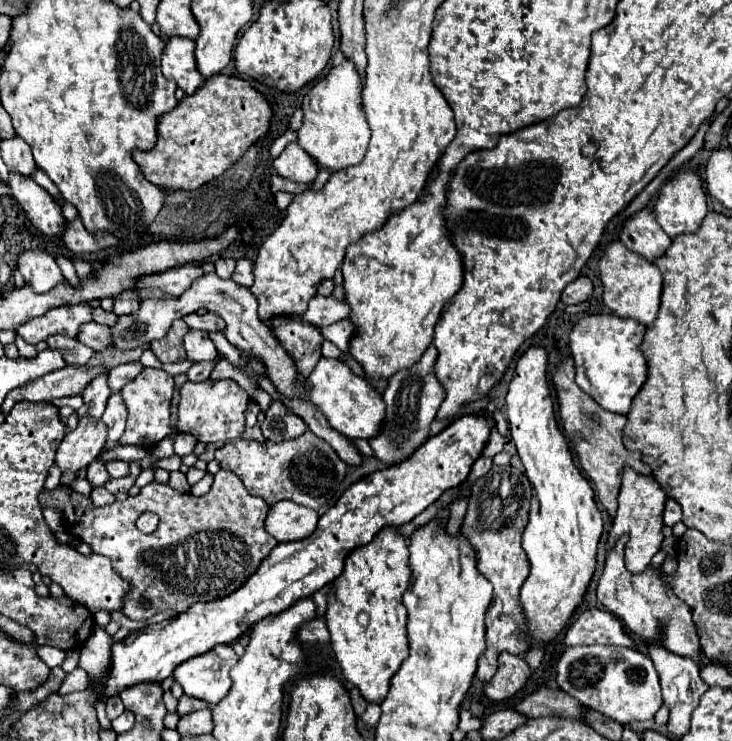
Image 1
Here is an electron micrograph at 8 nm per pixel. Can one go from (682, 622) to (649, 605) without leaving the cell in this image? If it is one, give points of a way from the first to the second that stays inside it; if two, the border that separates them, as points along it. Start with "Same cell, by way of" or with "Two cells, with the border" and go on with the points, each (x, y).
Same cell, by way of (667, 614)

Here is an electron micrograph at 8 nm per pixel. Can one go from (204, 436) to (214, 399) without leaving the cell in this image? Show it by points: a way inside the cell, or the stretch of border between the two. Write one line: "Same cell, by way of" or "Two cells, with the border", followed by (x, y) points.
Same cell, by way of (209, 418)

